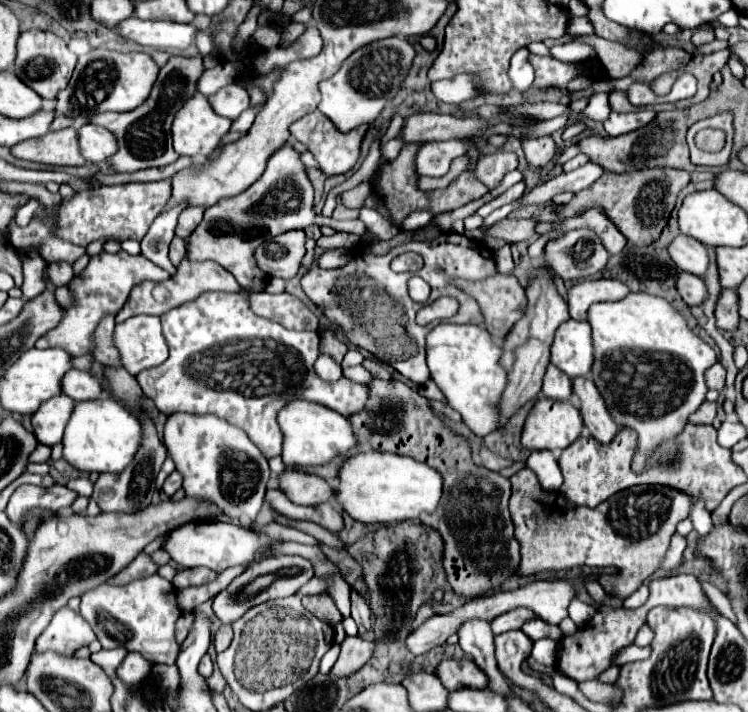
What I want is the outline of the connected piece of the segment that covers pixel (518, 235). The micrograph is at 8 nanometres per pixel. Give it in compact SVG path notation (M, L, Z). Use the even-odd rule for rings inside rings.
M505 218L497 224L493 224L491 228L487 228L485 236L497 236L497 238L505 238L509 242L529 240L529 238L535 238L535 226L537 226L535 218L527 218L527 220Z

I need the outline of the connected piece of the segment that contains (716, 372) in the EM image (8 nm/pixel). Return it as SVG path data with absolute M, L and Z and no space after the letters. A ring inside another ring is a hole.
M713 364L707 372L705 372L705 382L709 388L715 388L715 390L721 390L725 386L725 368L723 364Z

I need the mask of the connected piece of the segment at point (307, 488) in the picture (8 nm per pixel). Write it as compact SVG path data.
M285 470L279 478L279 488L295 502L303 506L315 506L329 502L335 496L335 488L315 474L303 474Z

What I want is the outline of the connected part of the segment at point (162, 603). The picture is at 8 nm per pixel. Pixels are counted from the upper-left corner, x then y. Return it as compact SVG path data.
M153 574L143 580L129 582L125 586L101 584L81 596L81 616L89 622L103 648L127 648L143 654L151 662L175 664L179 644L175 642L175 620L181 610L175 602L175 588L171 582Z

